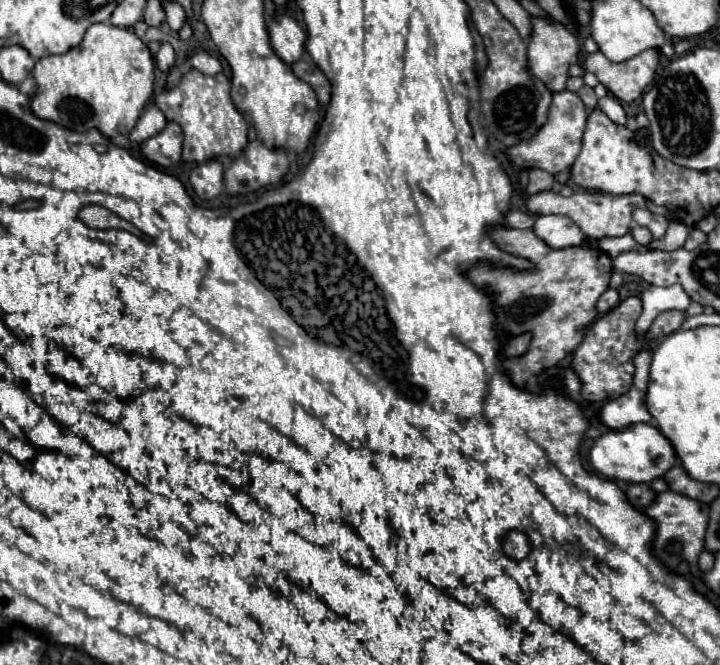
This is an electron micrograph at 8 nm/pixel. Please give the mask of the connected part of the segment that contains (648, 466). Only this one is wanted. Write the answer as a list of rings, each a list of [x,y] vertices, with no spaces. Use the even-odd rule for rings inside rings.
[[[635,423],[625,431],[609,431],[595,439],[589,451],[589,461],[593,469],[607,479],[625,483],[651,483],[653,479],[663,477],[675,465],[677,457],[673,445],[657,427],[649,423]]]

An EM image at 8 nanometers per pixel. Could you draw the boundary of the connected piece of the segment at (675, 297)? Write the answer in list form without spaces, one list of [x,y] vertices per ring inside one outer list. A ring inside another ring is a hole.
[[[649,285],[651,289],[645,289],[641,293],[641,301],[643,301],[643,313],[637,321],[637,333],[639,335],[645,335],[653,323],[653,319],[663,313],[663,311],[671,311],[671,309],[679,309],[679,311],[685,311],[691,303],[689,295],[685,293],[685,289],[681,285],[669,285],[669,287],[653,287]]]

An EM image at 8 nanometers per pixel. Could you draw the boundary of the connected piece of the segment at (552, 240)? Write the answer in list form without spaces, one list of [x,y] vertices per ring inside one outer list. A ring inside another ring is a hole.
[[[539,215],[535,219],[533,231],[539,239],[543,239],[549,247],[553,249],[565,249],[565,247],[575,247],[585,241],[585,235],[569,217],[561,215]]]

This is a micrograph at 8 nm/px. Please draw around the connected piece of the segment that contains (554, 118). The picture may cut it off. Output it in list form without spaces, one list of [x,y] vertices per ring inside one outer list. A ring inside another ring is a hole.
[[[571,91],[553,93],[553,103],[549,109],[547,123],[539,129],[539,133],[533,139],[507,149],[511,161],[517,167],[523,167],[523,169],[539,167],[551,175],[557,175],[557,173],[569,169],[573,165],[573,161],[577,159],[577,153],[581,151],[581,137],[585,131],[587,117],[589,117],[589,113],[577,93],[571,93]]]

